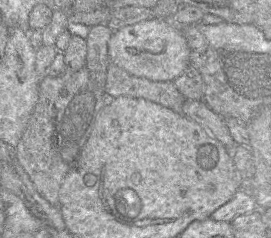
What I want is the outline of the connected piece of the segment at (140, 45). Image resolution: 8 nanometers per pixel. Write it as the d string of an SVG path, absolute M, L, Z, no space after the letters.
M151 18L115 30L108 41L111 63L129 74L152 81L174 81L189 65L189 47L182 27L170 20Z

